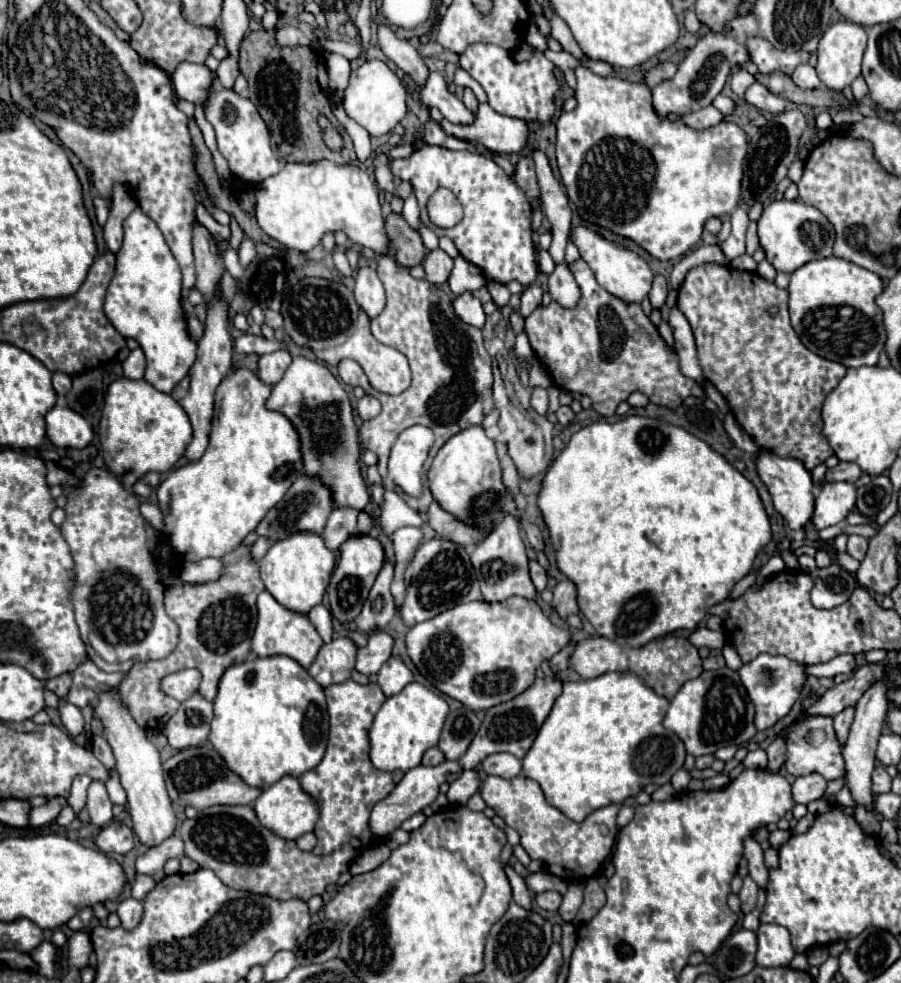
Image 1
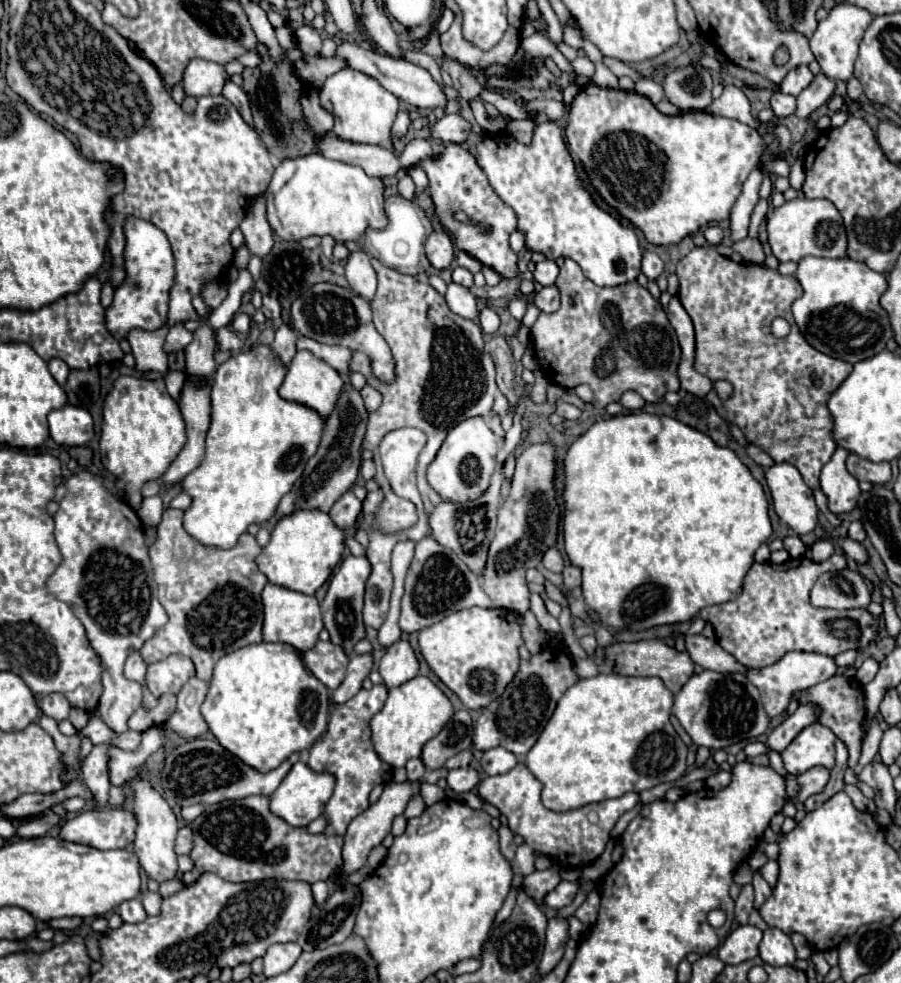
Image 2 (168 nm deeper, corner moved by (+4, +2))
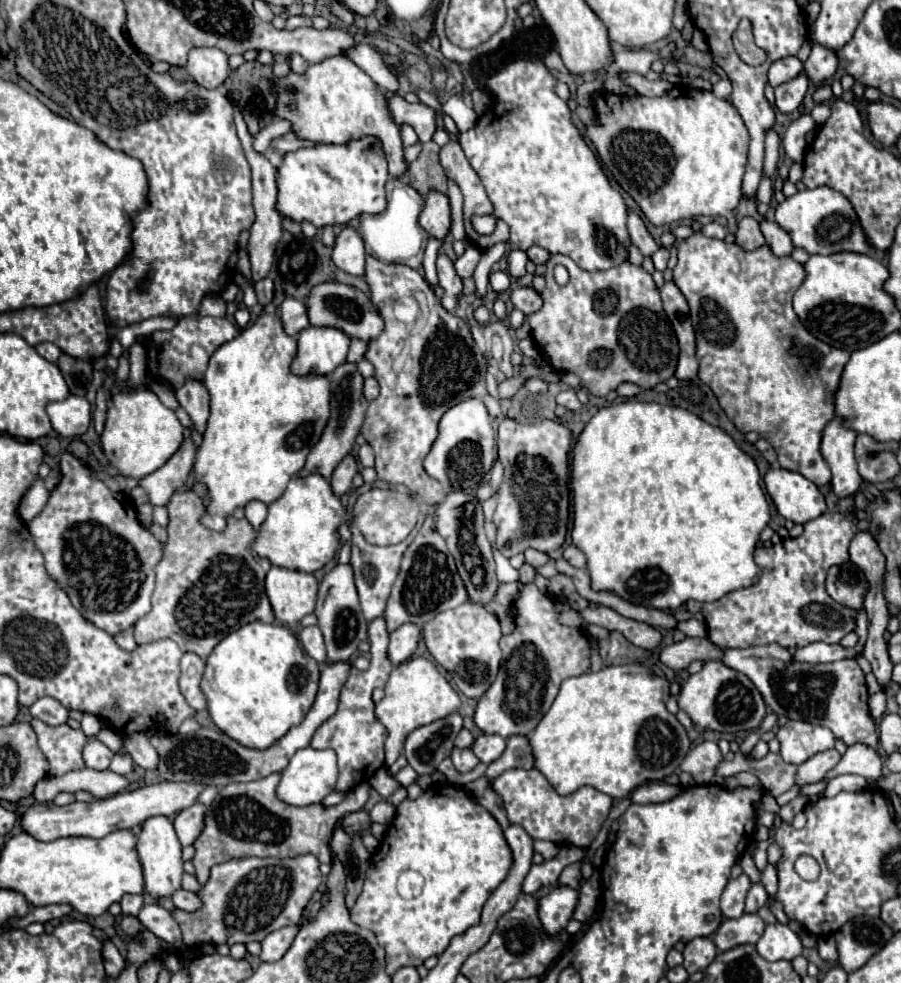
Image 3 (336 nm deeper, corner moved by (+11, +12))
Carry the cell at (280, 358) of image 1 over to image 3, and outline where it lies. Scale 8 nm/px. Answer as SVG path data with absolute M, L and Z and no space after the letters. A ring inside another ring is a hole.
M286 298L280 308L280 320L282 320L284 332L288 336L296 336L300 330L304 330L308 326L304 302L296 300L296 298Z

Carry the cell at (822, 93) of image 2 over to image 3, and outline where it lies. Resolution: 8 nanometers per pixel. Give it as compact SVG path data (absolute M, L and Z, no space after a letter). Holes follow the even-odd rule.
M814 44L812 46L812 54L804 62L804 72L808 74L810 84L820 86L822 82L826 82L826 80L830 80L834 76L836 66L838 66L836 54L830 52L830 50L826 50L820 44Z

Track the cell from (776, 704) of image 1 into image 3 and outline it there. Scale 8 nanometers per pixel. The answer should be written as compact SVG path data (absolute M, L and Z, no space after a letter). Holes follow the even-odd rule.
M860 608L858 618L862 618L862 632L858 632L860 640L856 648L842 648L840 644L826 644L826 642L812 642L808 646L796 648L792 652L792 658L796 658L796 662L808 662L808 664L824 664L824 662L836 662L842 658L856 658L862 654L864 642L866 642L866 634L868 634L868 618L864 608Z

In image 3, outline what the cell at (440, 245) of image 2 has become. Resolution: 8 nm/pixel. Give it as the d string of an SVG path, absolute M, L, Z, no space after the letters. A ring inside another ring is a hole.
M430 192L426 196L426 206L420 214L420 226L428 232L430 238L444 240L450 230L450 204L448 198L440 192Z

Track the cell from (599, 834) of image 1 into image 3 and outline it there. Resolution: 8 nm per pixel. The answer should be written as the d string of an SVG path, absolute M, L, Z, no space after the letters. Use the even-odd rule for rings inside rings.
M506 770L492 782L492 790L500 794L510 824L524 826L524 830L536 840L550 840L558 846L582 846L588 848L602 822L612 808L612 796L584 786L570 796L560 796L538 770Z

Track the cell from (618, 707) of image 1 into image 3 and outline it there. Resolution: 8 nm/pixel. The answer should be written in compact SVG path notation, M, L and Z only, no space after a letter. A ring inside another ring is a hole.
M642 664L604 666L598 672L586 672L564 680L552 708L544 714L536 730L528 734L534 768L548 778L560 796L568 796L582 786L592 786L618 800L630 796L634 788L648 780L664 780L676 774L692 744L676 716L666 710L664 704L668 698L668 680L656 676Z

